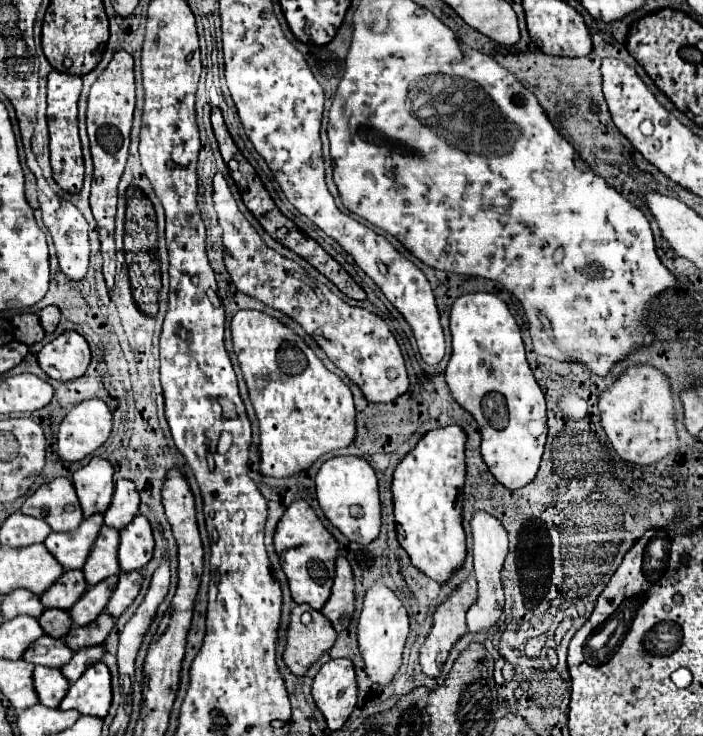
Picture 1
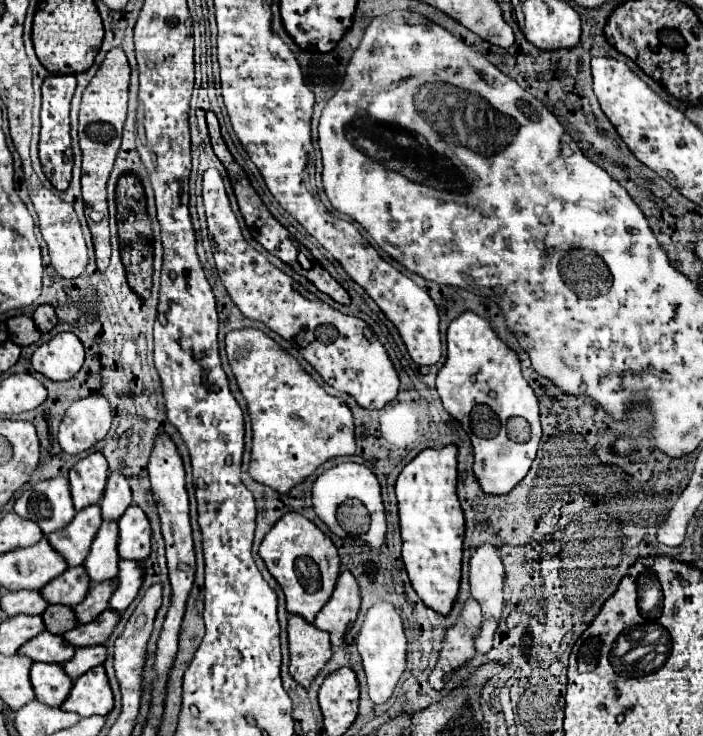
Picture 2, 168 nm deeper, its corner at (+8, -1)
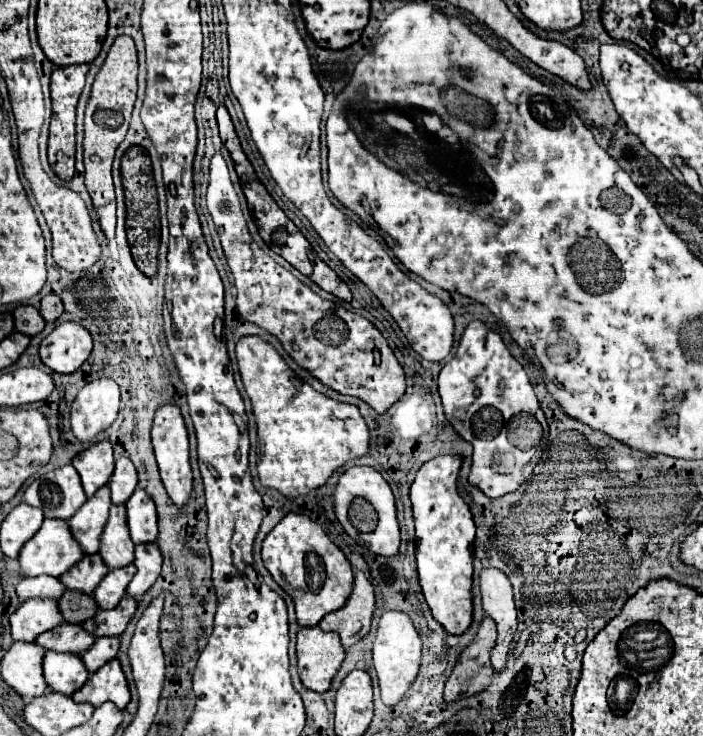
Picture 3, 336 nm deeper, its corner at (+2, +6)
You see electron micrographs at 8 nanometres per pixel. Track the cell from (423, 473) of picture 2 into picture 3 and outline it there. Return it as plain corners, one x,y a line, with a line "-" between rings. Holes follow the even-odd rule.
437,455
421,465
411,485
409,497
415,519
415,555
419,585
433,617
453,635
461,635
471,625
473,599
473,539
475,525
469,505
457,491
459,455

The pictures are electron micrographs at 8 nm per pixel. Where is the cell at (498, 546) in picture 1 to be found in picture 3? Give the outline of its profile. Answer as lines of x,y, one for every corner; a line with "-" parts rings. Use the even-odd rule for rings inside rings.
483,569
479,579
483,609
497,623
497,643
491,651
491,663
495,669
503,669
509,653
509,643
517,635
517,611
513,603
513,589
509,577
499,569

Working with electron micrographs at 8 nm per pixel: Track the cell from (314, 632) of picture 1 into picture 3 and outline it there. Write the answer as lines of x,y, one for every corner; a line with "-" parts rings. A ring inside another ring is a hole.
301,627
297,633
297,669
303,685
313,691
327,691
331,685
331,679
335,677
337,669
341,667
341,661
345,657
345,649
339,641
337,633
325,633
319,627

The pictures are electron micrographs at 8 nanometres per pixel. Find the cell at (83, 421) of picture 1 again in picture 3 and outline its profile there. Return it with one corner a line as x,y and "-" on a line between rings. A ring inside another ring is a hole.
95,379
87,383
73,401
71,407
71,429
79,441
91,441
97,433
113,425
119,411
119,387
111,379

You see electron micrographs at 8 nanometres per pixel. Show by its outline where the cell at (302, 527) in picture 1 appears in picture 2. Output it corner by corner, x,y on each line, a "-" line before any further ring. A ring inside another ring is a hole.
287,512
263,538
259,546
259,556
263,558
271,576
283,588
287,598
287,610
295,616
313,622
317,612
327,604
335,590
341,562
335,544
305,516
297,512

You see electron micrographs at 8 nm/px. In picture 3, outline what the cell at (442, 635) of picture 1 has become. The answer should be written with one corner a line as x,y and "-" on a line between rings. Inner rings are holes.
485,615
475,639
461,651
453,673
445,683
445,701
455,701
461,695
475,695
489,685
493,673
489,651
495,645
495,639
495,623

